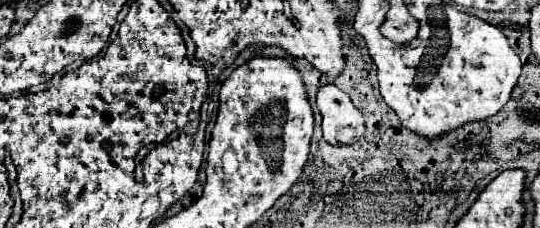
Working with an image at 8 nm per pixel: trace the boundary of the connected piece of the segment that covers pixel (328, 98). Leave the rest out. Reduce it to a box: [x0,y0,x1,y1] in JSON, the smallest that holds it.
[318,84,364,146]

